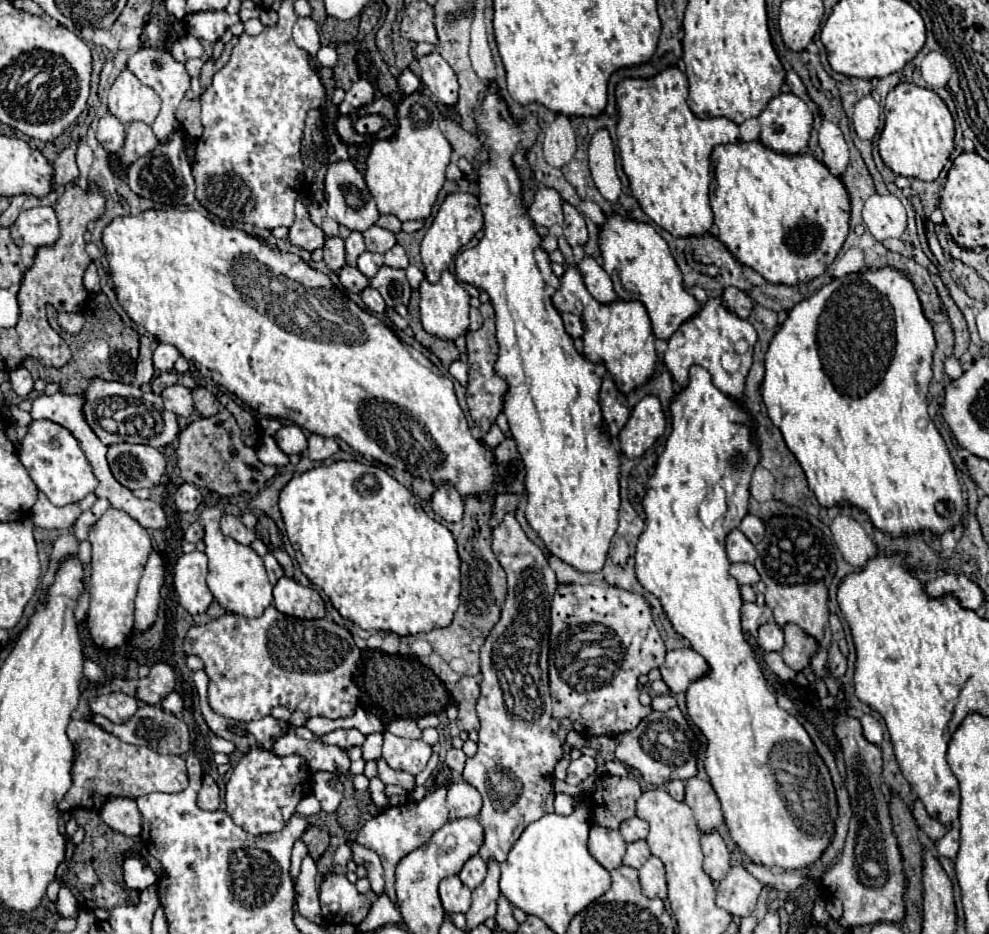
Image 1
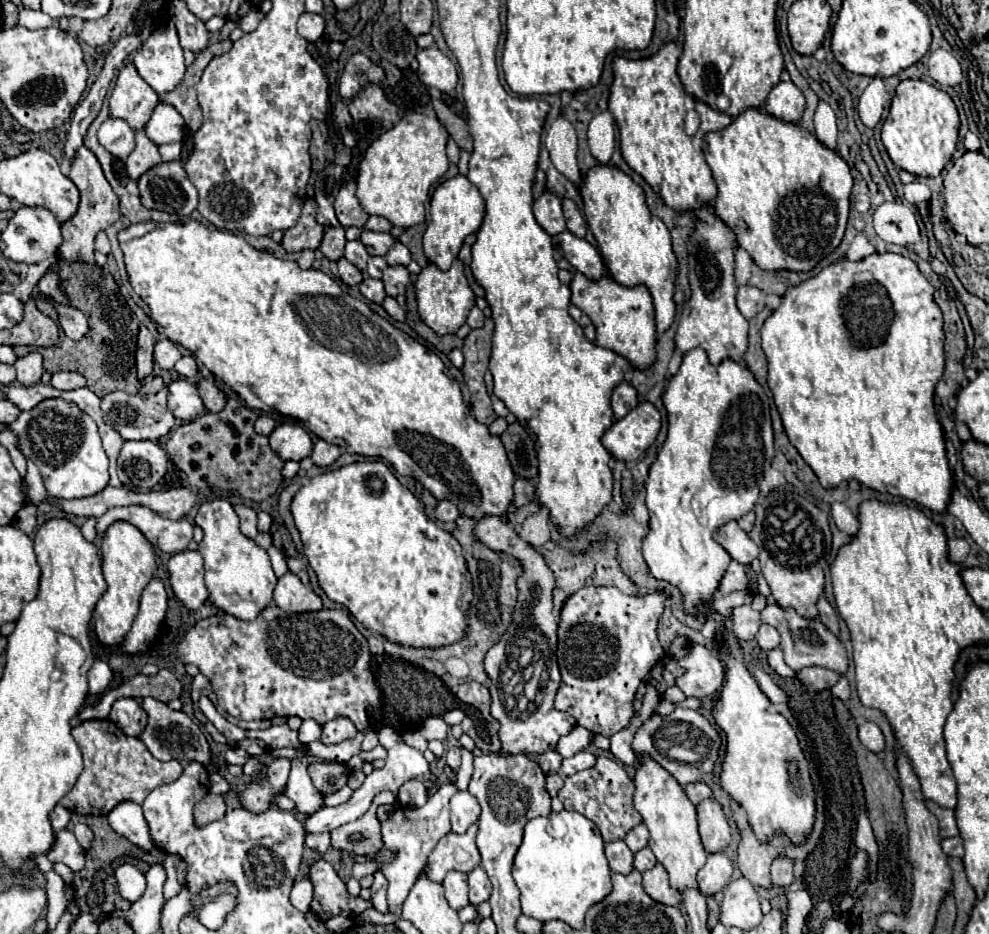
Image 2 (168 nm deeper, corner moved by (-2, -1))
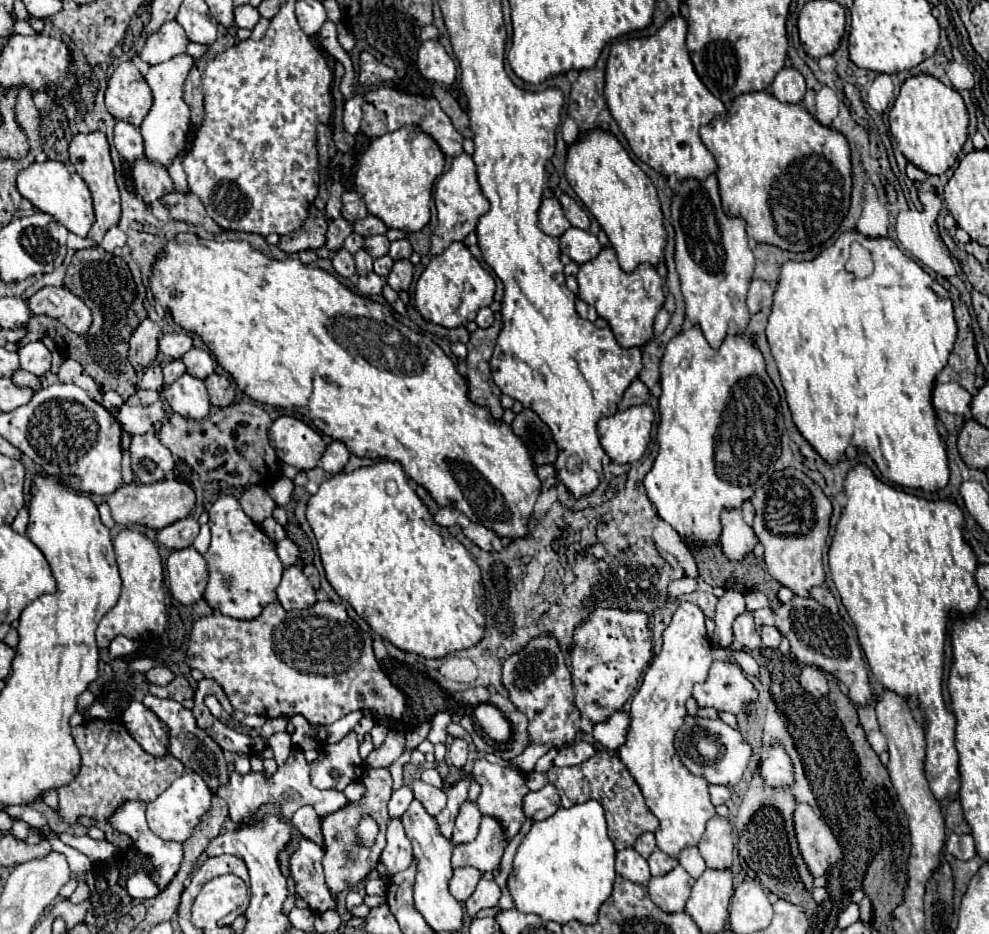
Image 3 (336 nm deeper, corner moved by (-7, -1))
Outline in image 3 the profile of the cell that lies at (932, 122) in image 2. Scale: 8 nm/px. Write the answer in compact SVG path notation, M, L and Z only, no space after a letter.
M917 74L903 82L899 96L889 112L891 134L903 156L927 174L945 174L957 160L967 140L967 106L957 90L945 86L929 74Z

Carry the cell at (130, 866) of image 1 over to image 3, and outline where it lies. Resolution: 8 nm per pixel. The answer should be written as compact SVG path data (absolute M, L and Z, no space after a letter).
M137 872L135 876L131 876L131 878L127 880L127 892L129 892L131 898L143 900L143 898L153 898L153 896L157 896L161 890L153 884L153 880L151 880L147 874Z

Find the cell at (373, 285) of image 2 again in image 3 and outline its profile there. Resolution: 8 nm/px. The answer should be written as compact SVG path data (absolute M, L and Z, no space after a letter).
M375 272L367 274L367 276L361 276L359 282L357 282L357 290L365 296L373 296L373 294L381 294L381 288L385 286L385 278L383 276L377 276Z

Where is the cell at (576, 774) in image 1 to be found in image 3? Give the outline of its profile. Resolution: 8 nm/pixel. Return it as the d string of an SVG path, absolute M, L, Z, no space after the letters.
M577 740L575 744L559 748L553 764L559 766L559 768L563 768L563 766L577 766L577 764L589 760L593 754L595 754L595 748L589 742Z

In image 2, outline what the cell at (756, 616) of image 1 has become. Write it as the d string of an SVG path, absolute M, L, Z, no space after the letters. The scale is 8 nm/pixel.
M738 606L732 612L732 634L738 640L752 640L760 628L760 612L752 606Z

